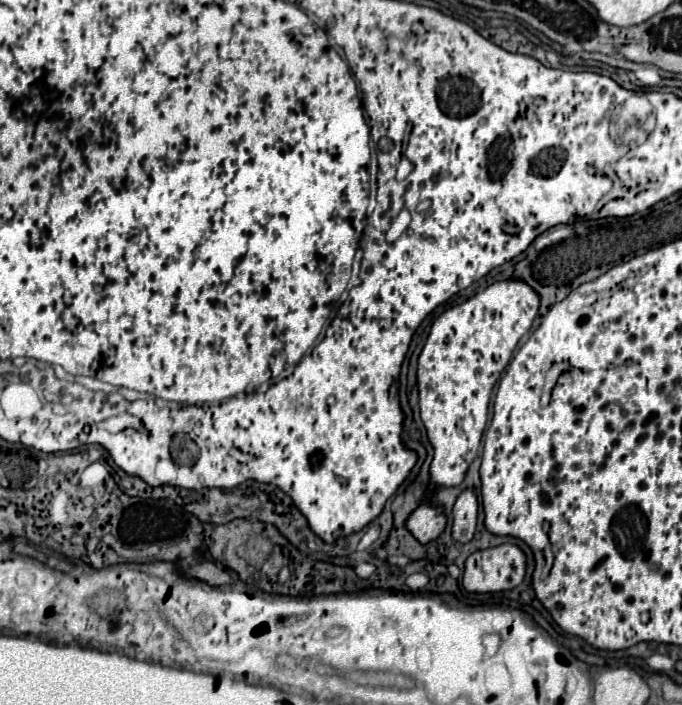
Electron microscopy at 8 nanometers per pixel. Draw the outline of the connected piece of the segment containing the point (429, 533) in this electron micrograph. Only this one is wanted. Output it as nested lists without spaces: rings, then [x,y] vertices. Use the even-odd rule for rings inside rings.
[[[420,505],[408,517],[406,525],[420,543],[428,543],[428,541],[436,539],[442,533],[442,529],[446,525],[446,517],[442,515],[440,509],[432,507],[432,505]]]

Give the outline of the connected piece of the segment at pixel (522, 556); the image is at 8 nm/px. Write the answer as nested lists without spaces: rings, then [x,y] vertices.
[[[512,543],[472,553],[464,567],[464,587],[472,593],[496,593],[518,587],[526,577],[526,553]]]

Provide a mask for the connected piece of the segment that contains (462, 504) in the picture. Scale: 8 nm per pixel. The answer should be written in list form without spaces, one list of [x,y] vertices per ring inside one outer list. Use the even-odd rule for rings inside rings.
[[[464,489],[452,509],[452,537],[460,543],[468,543],[474,537],[478,521],[478,497],[474,489]]]

